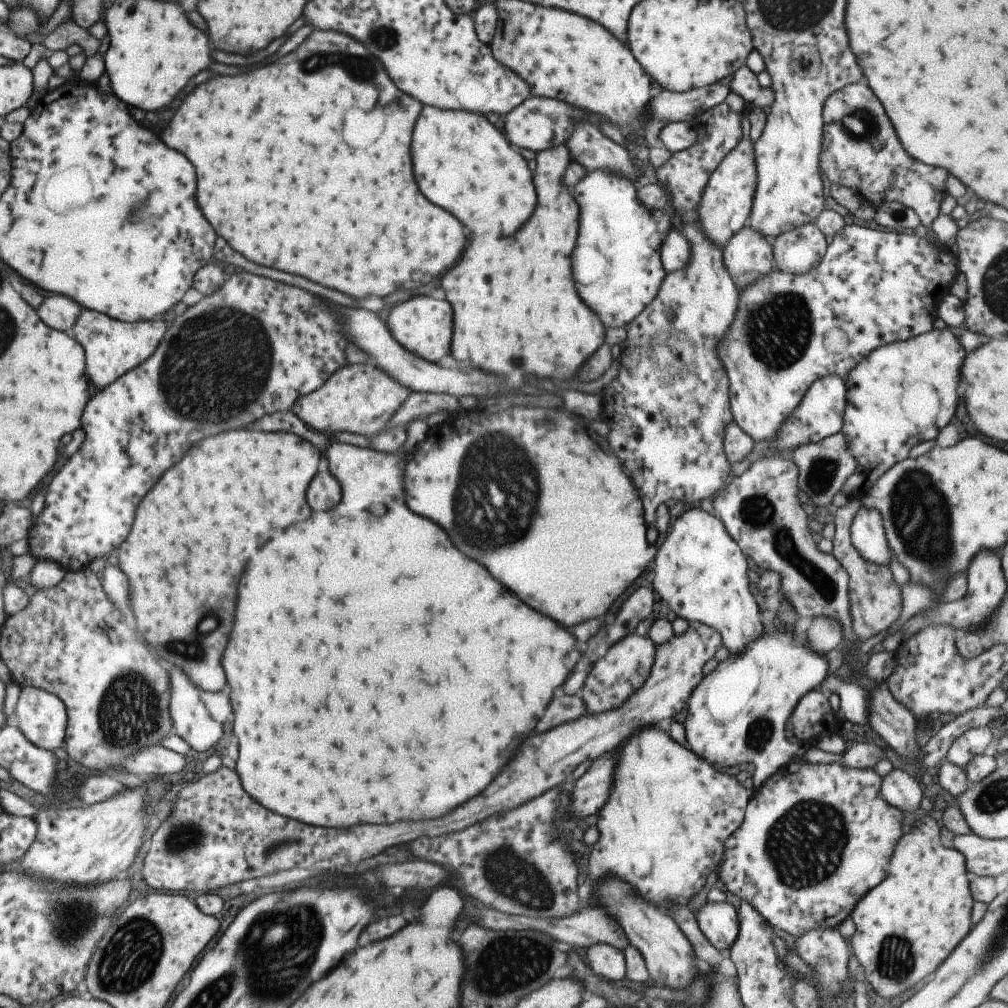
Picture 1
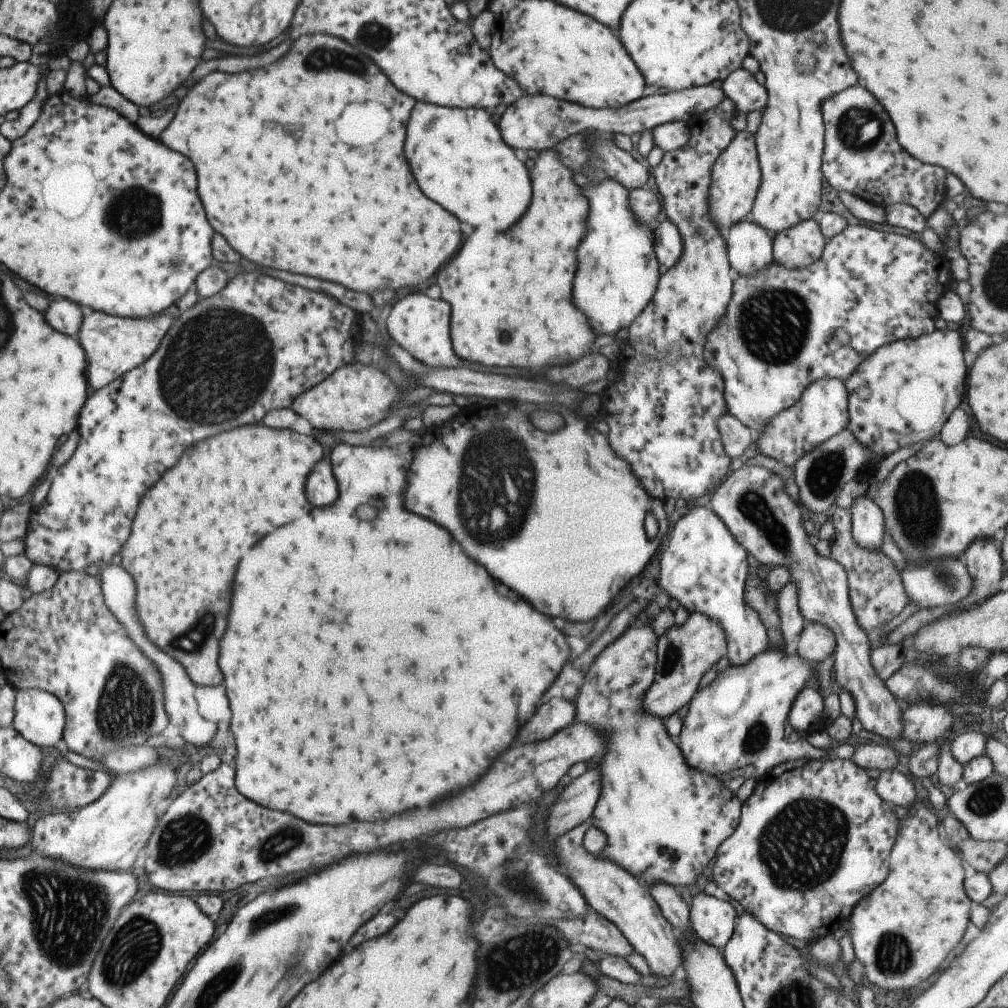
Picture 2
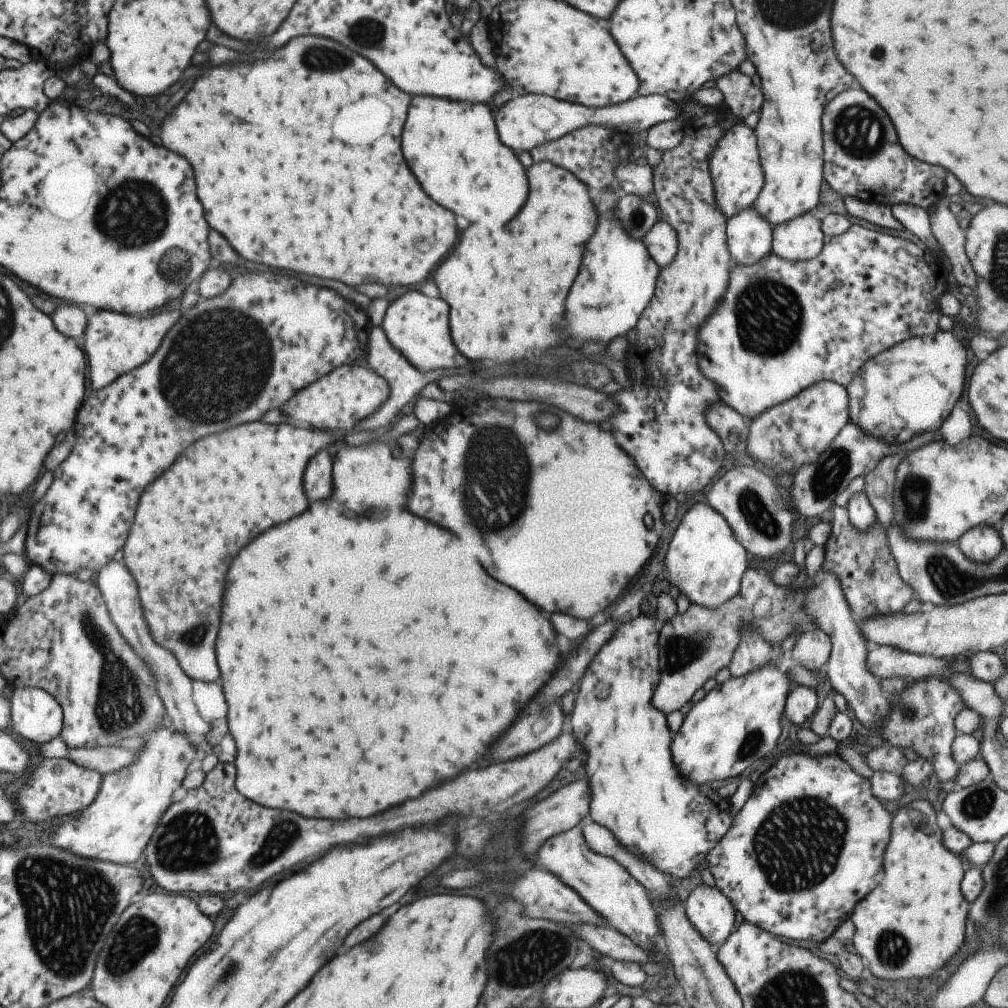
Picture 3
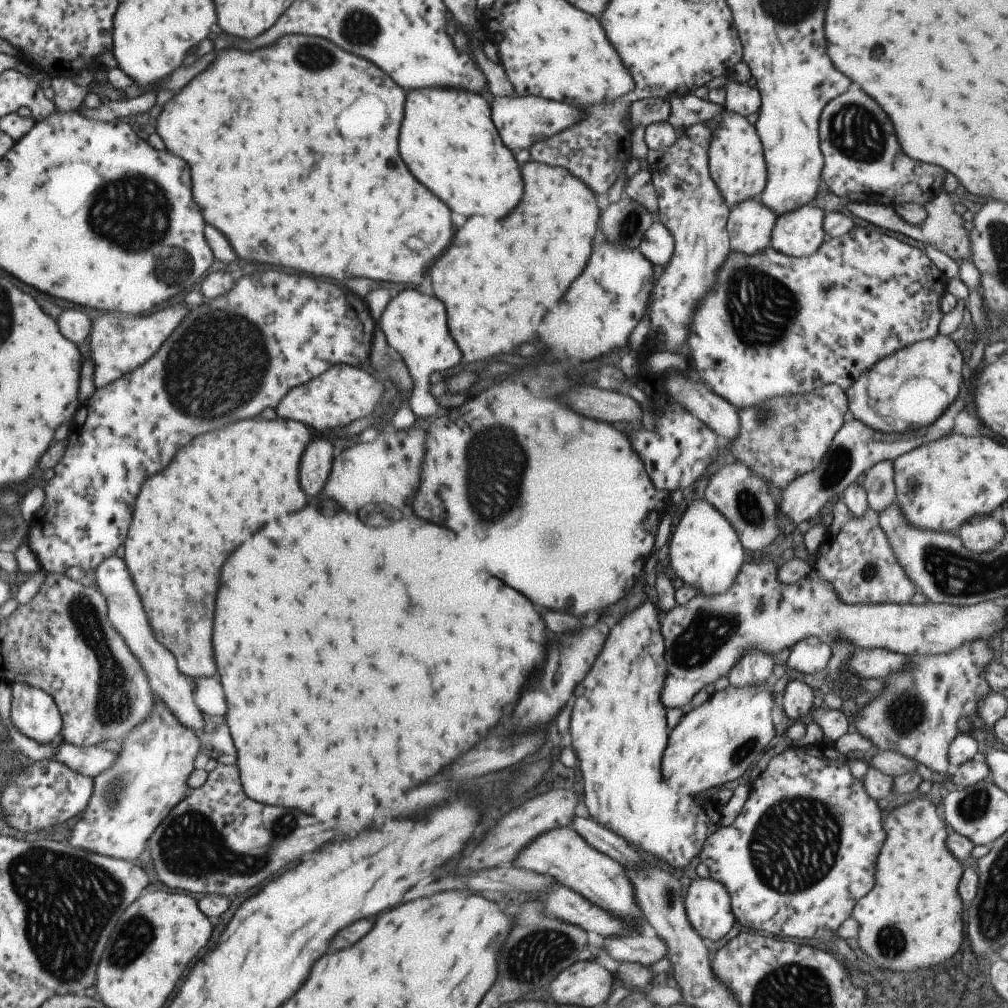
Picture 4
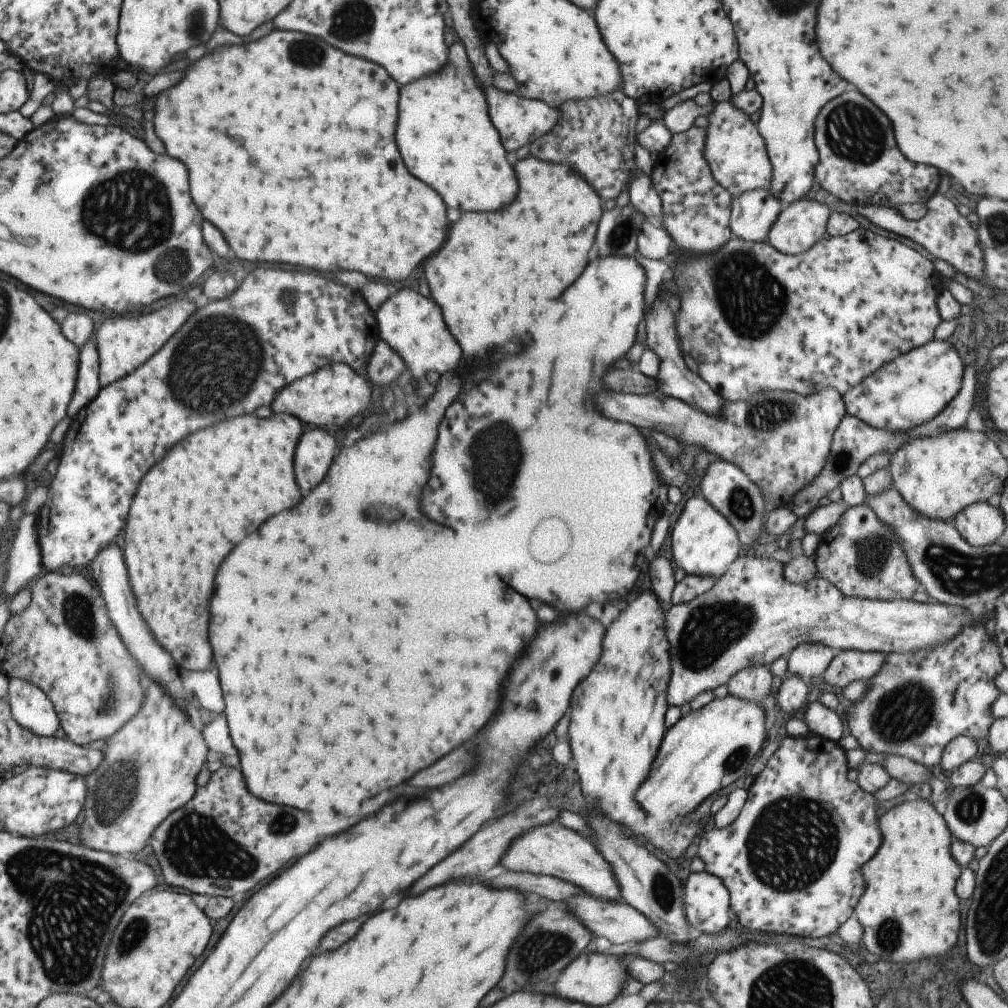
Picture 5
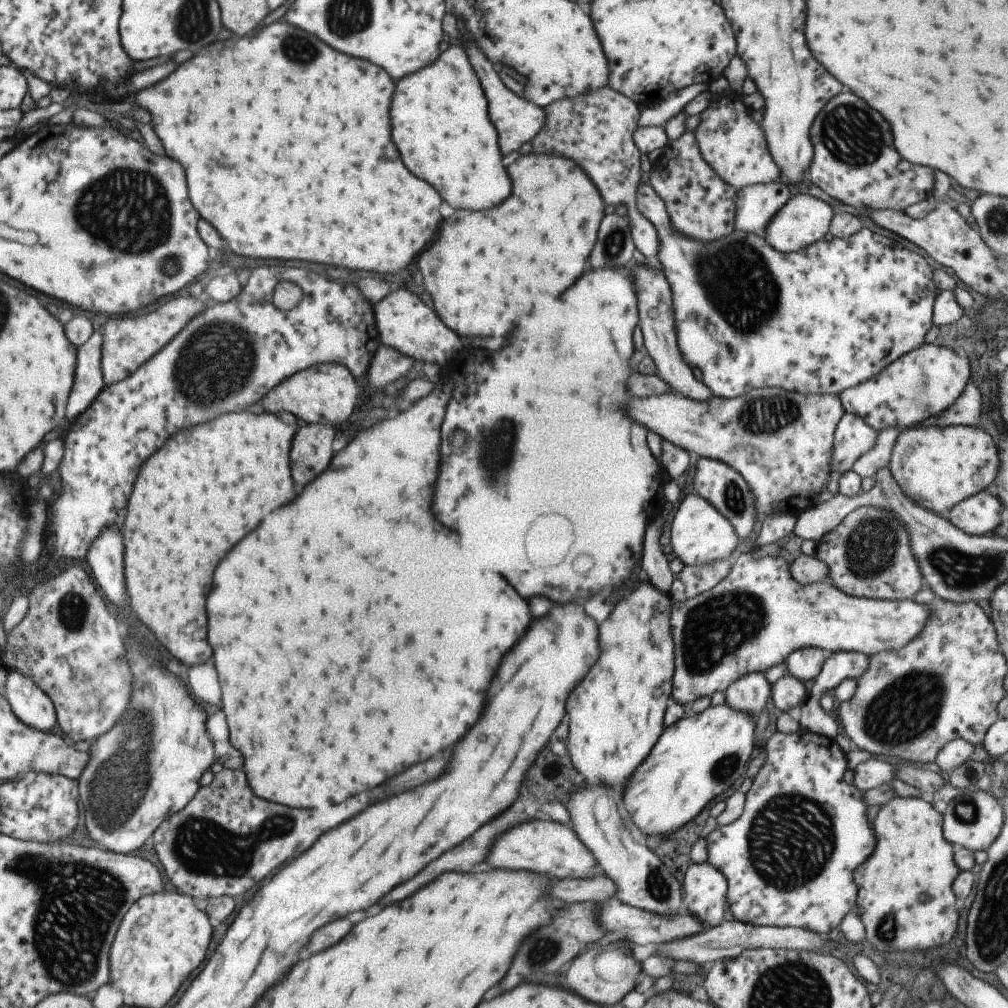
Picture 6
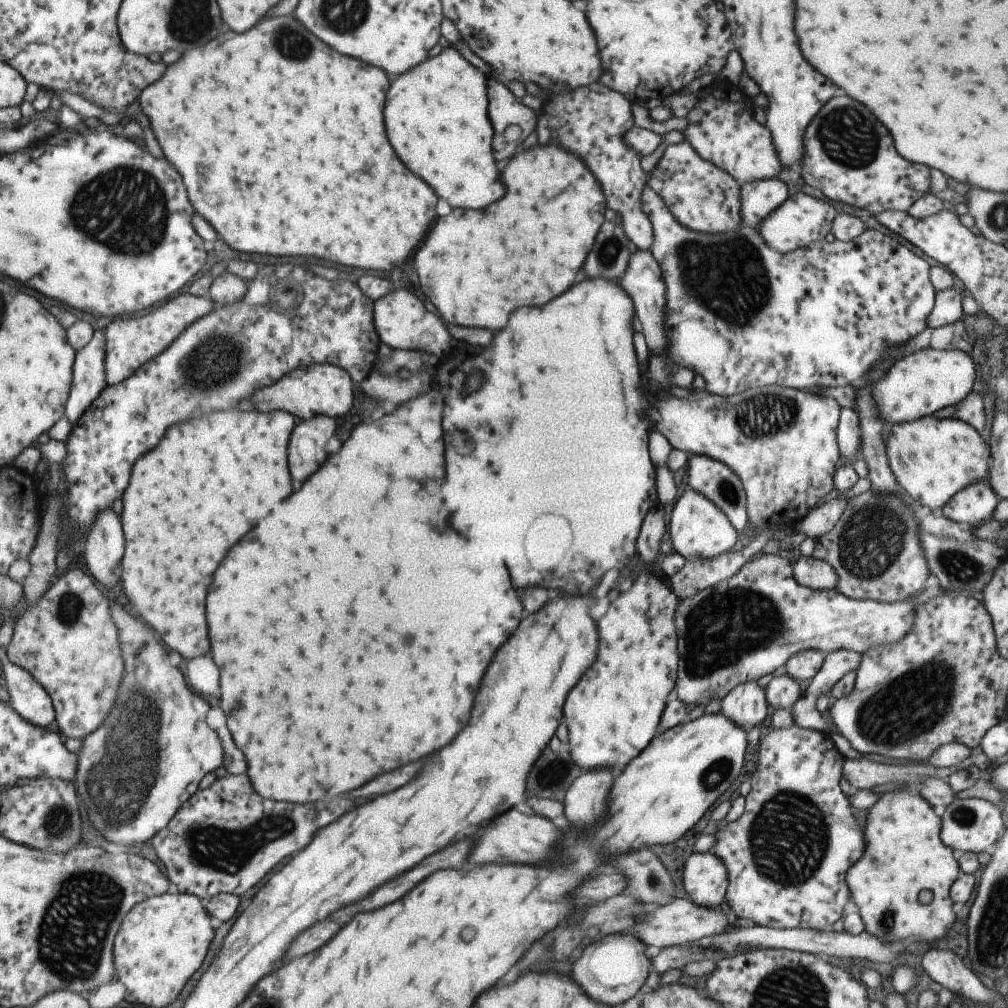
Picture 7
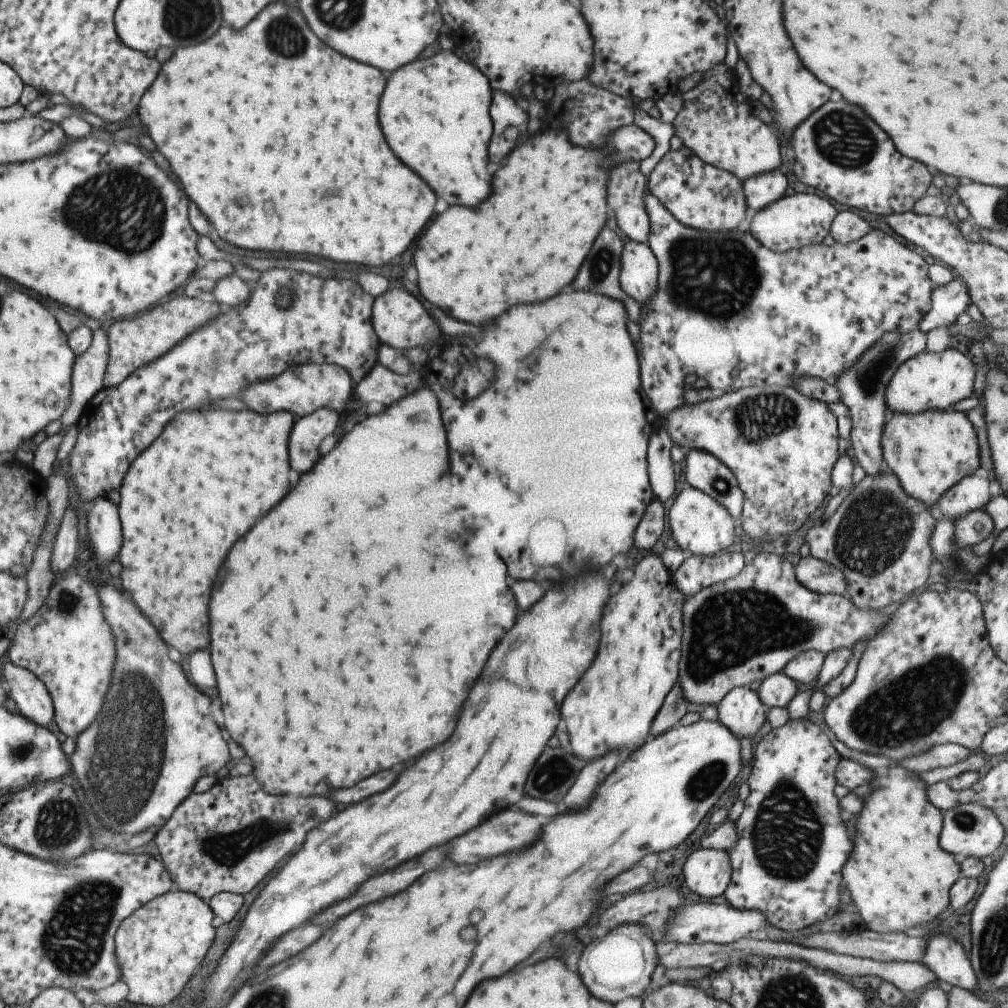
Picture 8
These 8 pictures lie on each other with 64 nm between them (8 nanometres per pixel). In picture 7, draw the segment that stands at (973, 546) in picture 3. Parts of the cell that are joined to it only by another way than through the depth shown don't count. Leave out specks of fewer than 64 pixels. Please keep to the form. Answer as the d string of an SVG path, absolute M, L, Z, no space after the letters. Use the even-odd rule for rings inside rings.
M981 480L965 486L965 490L957 492L957 496L949 498L947 506L943 506L941 512L943 512L943 518L955 524L967 526L967 530L971 530L975 524L993 518L997 502L999 498L991 490L989 482Z

